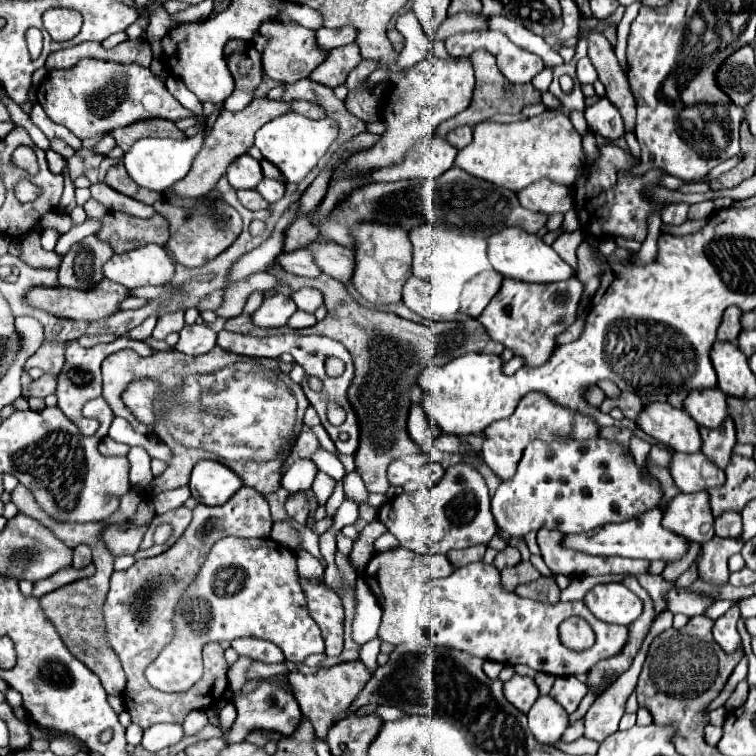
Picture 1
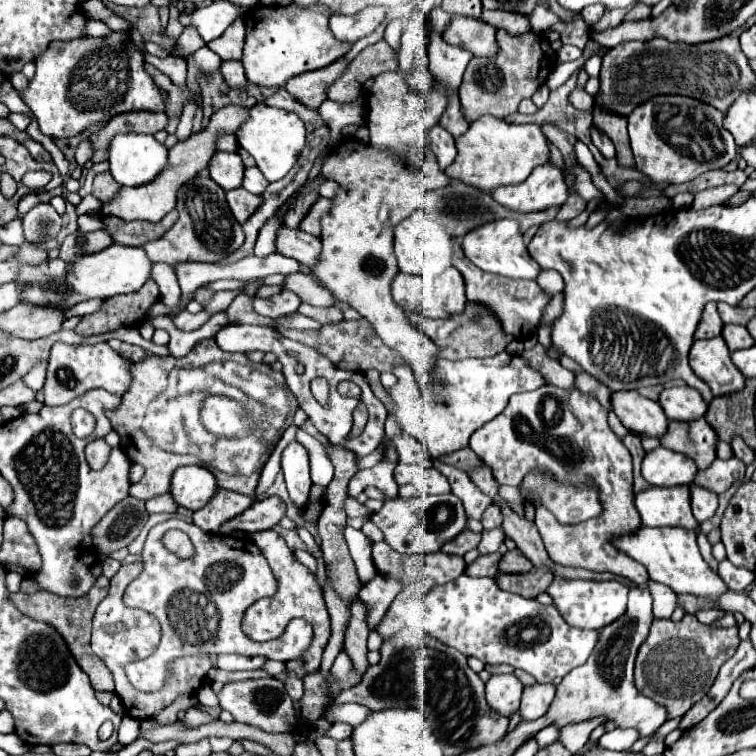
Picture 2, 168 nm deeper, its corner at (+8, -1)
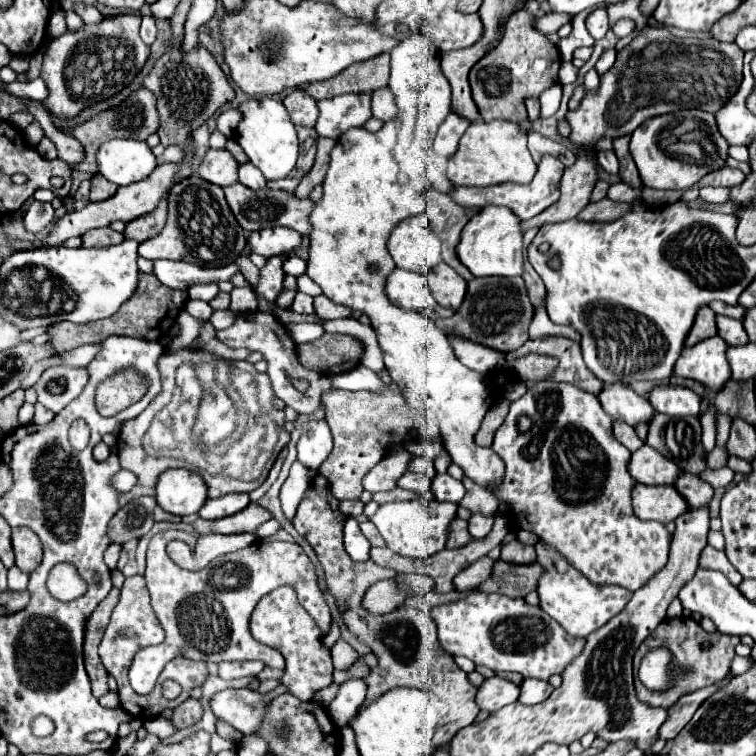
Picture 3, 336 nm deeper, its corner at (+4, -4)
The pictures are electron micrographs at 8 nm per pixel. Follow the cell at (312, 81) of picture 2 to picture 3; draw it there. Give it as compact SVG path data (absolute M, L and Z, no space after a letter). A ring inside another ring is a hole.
M295 88L291 94L285 96L283 100L293 124L303 124L303 126L315 126L317 122L317 100L305 94L303 88Z

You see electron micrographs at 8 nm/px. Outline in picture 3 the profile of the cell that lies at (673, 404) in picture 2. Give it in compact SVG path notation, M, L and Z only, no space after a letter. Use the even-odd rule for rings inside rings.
M671 384L653 388L649 402L657 412L669 416L699 416L699 408L701 408L699 394L695 394L689 388L671 386Z

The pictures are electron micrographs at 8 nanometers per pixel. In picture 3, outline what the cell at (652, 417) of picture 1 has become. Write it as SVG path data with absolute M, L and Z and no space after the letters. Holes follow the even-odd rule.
M603 384L603 390L599 394L599 402L603 404L603 410L611 414L615 420L627 422L631 426L637 426L641 422L649 422L655 414L651 402L637 392L633 392L629 386L623 384Z

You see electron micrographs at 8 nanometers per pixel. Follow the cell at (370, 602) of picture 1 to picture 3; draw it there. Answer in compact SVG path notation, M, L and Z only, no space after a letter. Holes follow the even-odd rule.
M349 678L347 682L343 682L339 694L327 706L331 718L335 718L339 726L351 722L357 716L357 708L363 704L365 694L367 694L367 684L363 678Z

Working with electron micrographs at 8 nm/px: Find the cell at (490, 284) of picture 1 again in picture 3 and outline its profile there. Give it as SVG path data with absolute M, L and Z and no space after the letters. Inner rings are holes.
M441 262L439 266L435 266L435 270L431 270L431 274L427 274L427 282L437 304L451 310L457 310L461 306L467 282L451 266Z

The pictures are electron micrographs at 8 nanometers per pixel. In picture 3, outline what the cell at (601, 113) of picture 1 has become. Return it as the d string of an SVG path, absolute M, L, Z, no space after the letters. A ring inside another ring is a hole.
M599 150L597 152L597 160L599 160L599 164L607 170L607 172L611 172L611 174L617 174L617 170L619 170L619 162L617 162L617 156L615 156L615 152L613 150Z

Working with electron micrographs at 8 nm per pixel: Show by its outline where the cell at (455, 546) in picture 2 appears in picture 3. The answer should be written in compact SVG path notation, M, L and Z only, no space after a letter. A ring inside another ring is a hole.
M457 518L455 524L451 524L451 538L447 540L447 548L463 548L463 546L467 546L473 540L475 538L469 534L467 522L461 520L461 518Z

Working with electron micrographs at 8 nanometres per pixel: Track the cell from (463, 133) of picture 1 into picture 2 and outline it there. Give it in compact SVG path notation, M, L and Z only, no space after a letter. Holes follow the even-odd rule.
M457 91L451 93L451 99L447 103L447 111L443 111L439 123L453 135L459 137L461 133L465 133L469 129L469 121L465 119L465 115L461 113L461 103L459 103L459 95Z

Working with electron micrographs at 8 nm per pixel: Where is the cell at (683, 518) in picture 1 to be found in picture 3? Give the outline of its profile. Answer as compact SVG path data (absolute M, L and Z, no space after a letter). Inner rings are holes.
M637 484L633 490L633 510L643 520L657 520L669 524L683 516L689 506L675 486Z

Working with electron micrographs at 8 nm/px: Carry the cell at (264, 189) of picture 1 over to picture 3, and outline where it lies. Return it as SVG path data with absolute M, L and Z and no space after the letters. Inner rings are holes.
M241 164L239 166L239 182L245 184L251 190L261 190L267 186L265 176L261 174L261 170L253 164Z

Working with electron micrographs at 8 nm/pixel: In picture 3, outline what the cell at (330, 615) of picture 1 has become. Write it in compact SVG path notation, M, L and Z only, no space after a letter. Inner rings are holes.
M291 586L277 588L259 600L251 614L251 634L257 642L271 646L285 656L287 668L281 684L285 684L299 700L309 702L317 690L333 682L333 660L329 648L323 644L323 632L299 604L297 594Z

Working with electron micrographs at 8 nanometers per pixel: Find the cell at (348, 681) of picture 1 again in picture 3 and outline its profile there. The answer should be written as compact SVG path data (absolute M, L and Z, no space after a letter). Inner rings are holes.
M381 580L365 592L361 606L367 612L393 612L405 598L407 594L401 592L393 580Z

